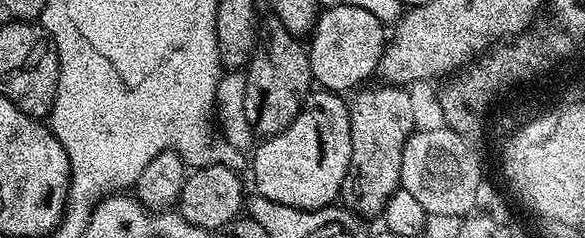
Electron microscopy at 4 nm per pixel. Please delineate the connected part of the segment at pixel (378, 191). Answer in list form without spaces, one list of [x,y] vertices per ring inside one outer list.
[[[364,86],[354,96],[356,99],[350,100],[349,103],[351,156],[341,192],[342,202],[367,221],[371,221],[374,215],[375,218],[382,216],[389,197],[393,197],[393,193],[399,190],[401,153],[405,153],[405,141],[417,130],[415,103],[411,100],[410,90],[407,87],[371,86]]]

